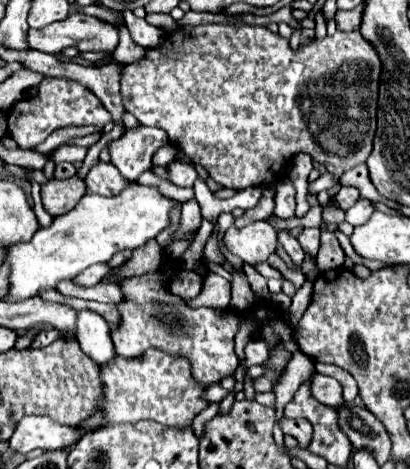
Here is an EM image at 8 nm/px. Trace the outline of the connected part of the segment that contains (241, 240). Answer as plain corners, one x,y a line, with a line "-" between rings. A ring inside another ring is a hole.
261,220
247,224
243,228
231,226
223,234
223,244
231,254
255,266
259,262
265,262
267,256
275,252
277,236
275,236
275,228
267,220

